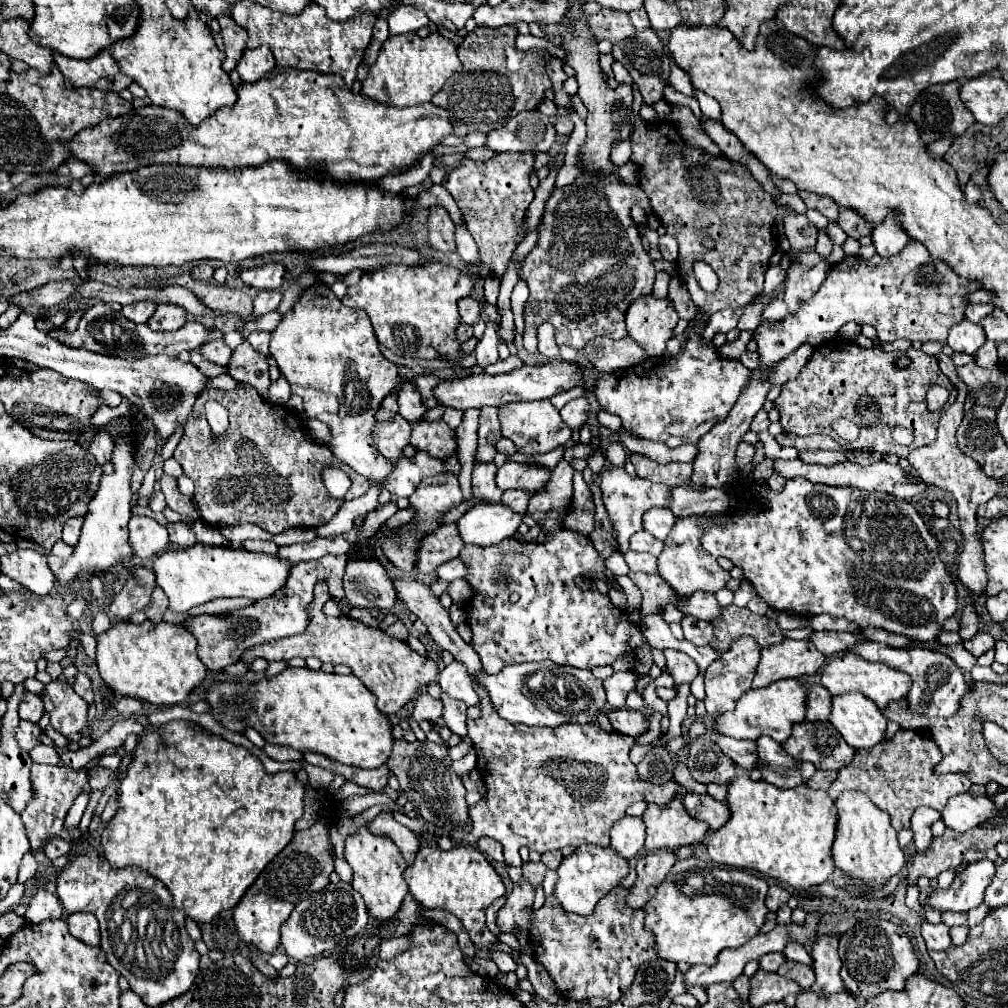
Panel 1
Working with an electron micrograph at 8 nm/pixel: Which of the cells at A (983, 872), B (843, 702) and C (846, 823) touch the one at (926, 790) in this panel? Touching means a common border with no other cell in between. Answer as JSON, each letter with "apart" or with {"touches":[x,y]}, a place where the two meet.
{"A":"apart","B":{"touches":[870,747]},"C":{"touches":[873,803]}}

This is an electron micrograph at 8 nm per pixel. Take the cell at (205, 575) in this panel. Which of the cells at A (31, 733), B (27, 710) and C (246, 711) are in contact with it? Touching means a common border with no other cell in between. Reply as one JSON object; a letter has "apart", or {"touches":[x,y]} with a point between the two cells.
{"A":"apart","B":"apart","C":"apart"}

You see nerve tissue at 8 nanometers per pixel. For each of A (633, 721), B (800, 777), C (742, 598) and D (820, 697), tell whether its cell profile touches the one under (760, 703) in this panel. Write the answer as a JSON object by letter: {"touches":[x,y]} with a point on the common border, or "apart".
{"A":"apart","B":{"touches":[769,737]},"C":"apart","D":{"touches":[806,703]}}

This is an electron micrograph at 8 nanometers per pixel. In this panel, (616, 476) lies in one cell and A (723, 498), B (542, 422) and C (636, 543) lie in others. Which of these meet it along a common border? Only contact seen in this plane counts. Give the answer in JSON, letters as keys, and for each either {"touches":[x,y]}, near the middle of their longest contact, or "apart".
{"A":{"touches":[670,497]},"B":"apart","C":{"touches":[632,536]}}

